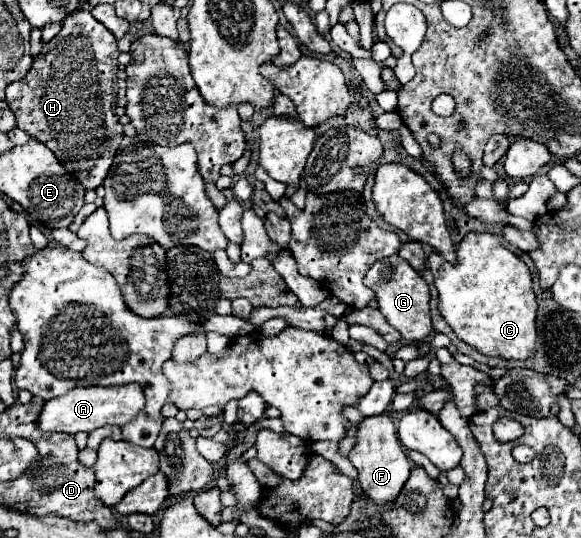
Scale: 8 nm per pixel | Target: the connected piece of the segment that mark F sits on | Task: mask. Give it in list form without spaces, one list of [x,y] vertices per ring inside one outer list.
[[[365,417],[363,423],[359,425],[359,441],[349,453],[349,461],[357,469],[357,481],[363,493],[377,505],[387,505],[397,499],[401,493],[405,481],[411,475],[413,465],[409,463],[407,455],[403,453],[403,447],[399,443],[395,425],[391,417]]]

